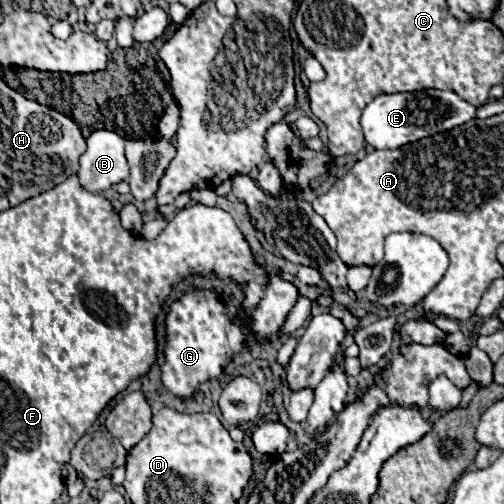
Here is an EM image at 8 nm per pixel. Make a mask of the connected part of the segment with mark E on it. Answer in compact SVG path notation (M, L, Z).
M421 90L421 92L405 92L405 94L383 94L377 96L361 116L361 126L365 140L373 148L399 148L403 144L421 140L425 136L433 136L437 132L453 130L469 120L473 120L477 108L457 96L453 90Z

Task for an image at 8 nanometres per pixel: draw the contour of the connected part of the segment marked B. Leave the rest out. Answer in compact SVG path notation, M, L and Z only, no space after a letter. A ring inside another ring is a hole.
M95 130L87 138L87 150L79 160L79 180L89 192L103 192L129 178L125 138L119 132Z

